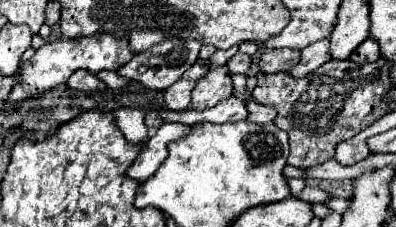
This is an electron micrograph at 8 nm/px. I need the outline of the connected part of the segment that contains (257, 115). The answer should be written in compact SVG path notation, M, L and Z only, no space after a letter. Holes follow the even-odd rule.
M247 91L247 95L246 107L248 110L248 120L250 120L250 122L266 124L266 122L272 122L272 120L276 118L276 108L266 106L266 104L258 104L249 91ZM272 112L274 112L274 116L272 116Z

